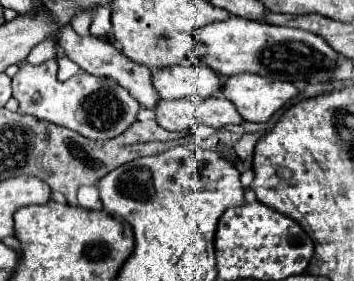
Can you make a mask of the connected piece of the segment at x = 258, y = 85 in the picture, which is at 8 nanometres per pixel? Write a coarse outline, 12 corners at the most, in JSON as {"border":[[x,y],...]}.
{"border":[[258,74],[224,82],[244,120],[266,122],[298,96],[290,82]]}

